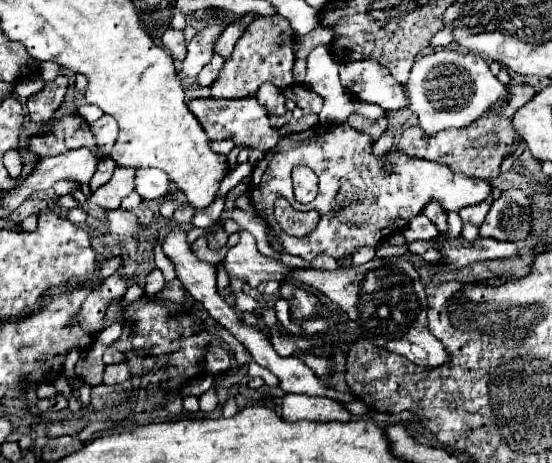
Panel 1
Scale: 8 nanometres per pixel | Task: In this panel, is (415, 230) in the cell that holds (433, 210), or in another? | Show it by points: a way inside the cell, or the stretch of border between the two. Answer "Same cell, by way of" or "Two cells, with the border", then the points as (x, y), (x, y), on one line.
Two cells, with the border (422, 213), (423, 215), (426, 215), (429, 219), (431, 219), (433, 223), (435, 223), (436, 228), (439, 230), (439, 233), (441, 235)

